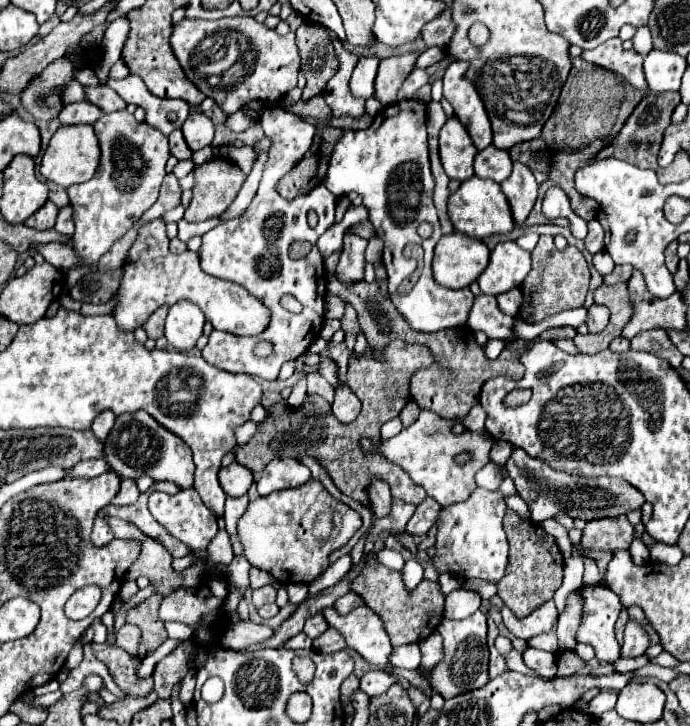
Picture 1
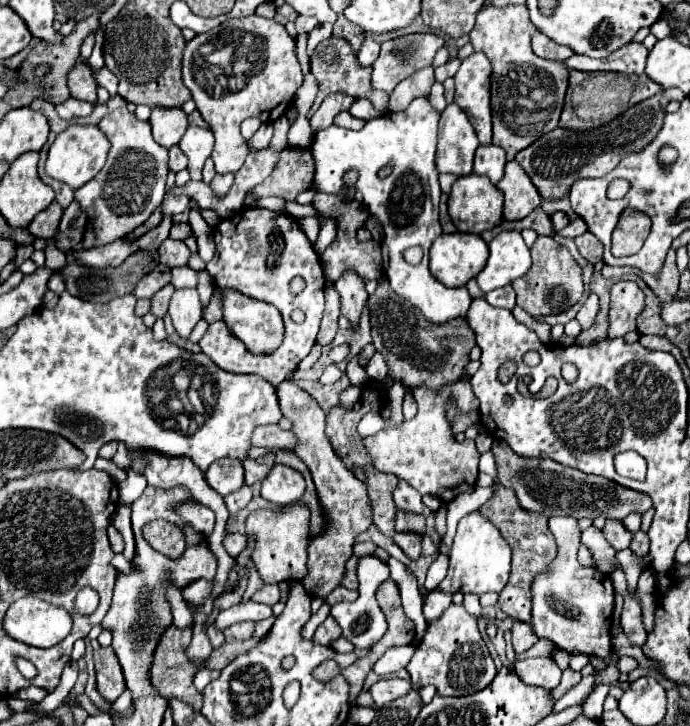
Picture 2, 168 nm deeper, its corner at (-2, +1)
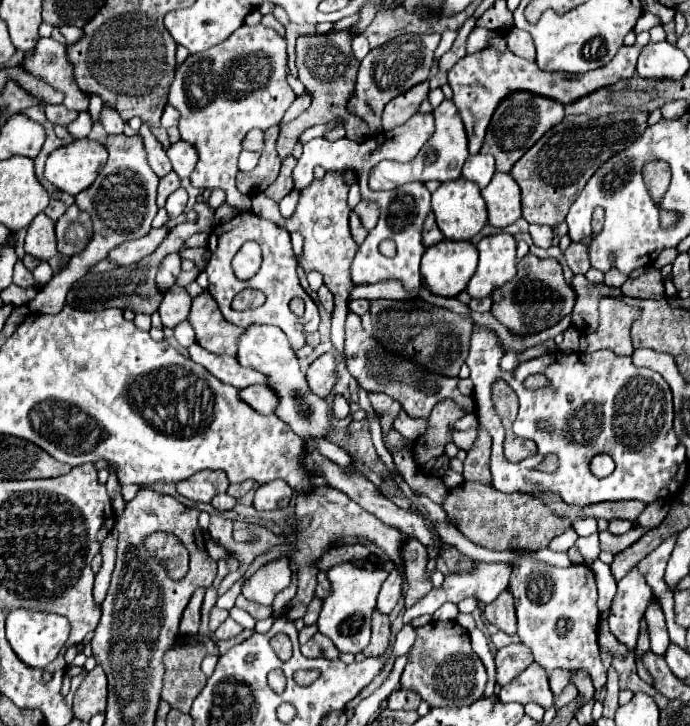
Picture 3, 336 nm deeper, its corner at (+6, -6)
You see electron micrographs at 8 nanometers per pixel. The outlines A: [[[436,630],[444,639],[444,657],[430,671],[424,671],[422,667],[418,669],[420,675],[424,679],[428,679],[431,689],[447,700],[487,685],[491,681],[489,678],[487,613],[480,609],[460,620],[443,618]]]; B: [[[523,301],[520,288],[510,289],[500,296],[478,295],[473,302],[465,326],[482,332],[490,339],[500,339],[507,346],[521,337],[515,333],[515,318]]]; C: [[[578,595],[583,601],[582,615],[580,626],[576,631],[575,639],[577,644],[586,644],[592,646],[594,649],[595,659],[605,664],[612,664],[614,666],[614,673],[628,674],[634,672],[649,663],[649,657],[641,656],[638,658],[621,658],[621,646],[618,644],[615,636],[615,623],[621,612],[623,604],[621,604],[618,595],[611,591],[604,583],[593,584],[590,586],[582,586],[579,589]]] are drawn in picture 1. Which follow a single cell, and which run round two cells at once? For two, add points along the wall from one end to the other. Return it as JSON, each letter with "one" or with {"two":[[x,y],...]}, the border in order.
{"A":"one","B":{"two":[[496,296],[497,306],[505,314],[514,318]]},"C":"one"}

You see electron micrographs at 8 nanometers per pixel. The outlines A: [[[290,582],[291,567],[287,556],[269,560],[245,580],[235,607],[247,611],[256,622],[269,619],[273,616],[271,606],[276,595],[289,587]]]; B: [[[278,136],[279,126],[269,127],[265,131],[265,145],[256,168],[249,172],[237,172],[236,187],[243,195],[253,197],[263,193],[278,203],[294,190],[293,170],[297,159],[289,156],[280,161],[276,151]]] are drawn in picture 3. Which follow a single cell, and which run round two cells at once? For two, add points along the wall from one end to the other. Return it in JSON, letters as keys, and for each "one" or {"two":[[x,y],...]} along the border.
{"A":{"two":[[241,595],[243,594],[259,604],[270,606]]},"B":{"two":[[282,162],[277,177],[263,192]]}}

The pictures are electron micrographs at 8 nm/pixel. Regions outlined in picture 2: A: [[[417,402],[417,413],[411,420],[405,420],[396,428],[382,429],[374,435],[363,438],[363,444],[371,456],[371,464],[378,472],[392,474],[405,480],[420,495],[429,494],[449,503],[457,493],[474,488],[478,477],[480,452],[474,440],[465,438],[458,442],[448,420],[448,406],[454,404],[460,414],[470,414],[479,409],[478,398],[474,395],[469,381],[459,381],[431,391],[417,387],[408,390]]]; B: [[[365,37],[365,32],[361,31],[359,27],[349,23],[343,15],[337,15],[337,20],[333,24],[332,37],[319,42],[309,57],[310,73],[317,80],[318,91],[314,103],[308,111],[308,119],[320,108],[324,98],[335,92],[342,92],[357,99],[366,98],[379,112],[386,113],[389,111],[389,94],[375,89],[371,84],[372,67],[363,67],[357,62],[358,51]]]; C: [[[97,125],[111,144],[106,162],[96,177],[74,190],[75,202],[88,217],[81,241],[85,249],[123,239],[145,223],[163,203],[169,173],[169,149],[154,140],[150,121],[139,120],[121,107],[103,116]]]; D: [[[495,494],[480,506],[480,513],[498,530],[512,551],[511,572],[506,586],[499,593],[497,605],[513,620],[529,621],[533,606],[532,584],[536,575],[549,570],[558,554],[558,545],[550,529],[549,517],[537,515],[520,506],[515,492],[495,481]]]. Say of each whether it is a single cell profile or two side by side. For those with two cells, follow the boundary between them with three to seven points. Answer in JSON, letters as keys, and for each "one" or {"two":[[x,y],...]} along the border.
{"A":"one","B":{"two":[[332,37],[342,37],[356,55]]},"C":"one","D":"one"}

